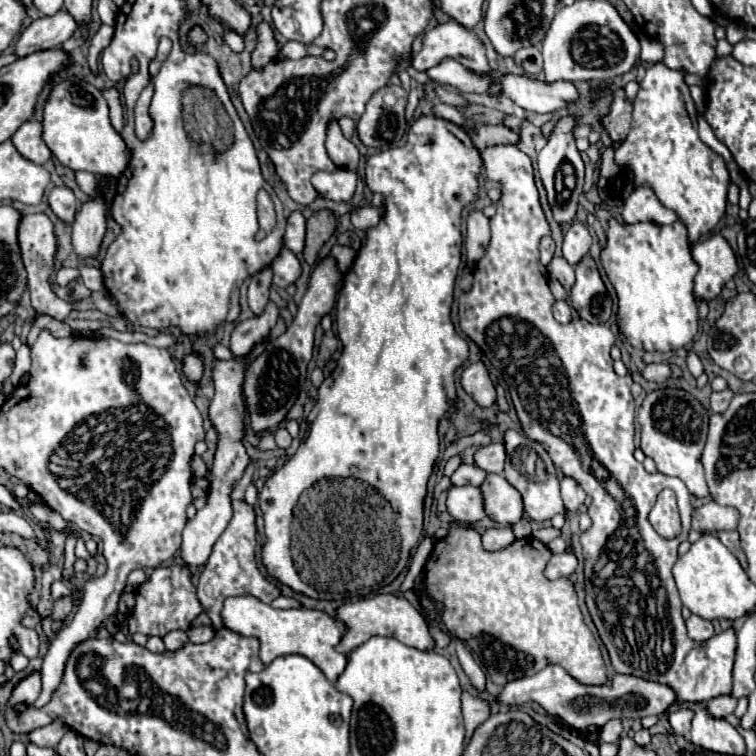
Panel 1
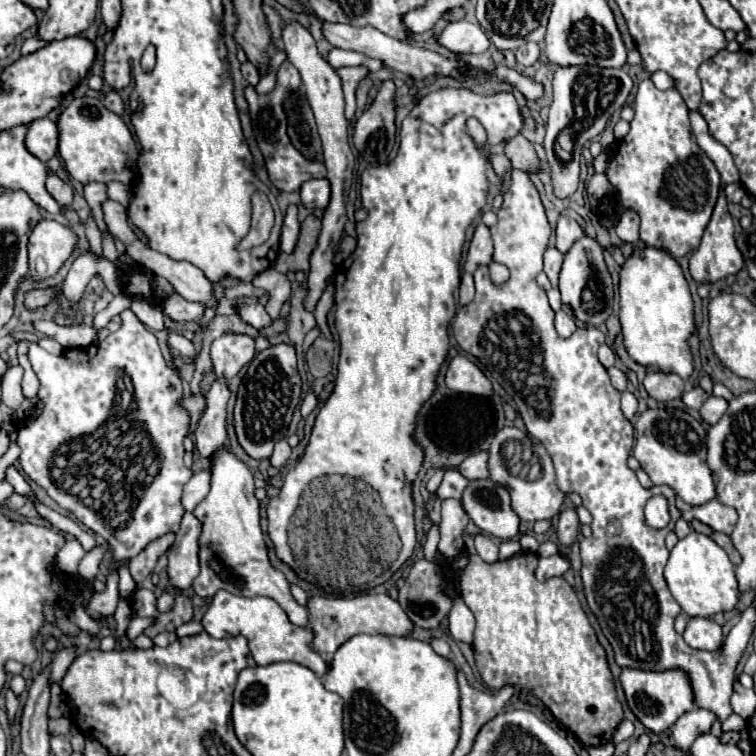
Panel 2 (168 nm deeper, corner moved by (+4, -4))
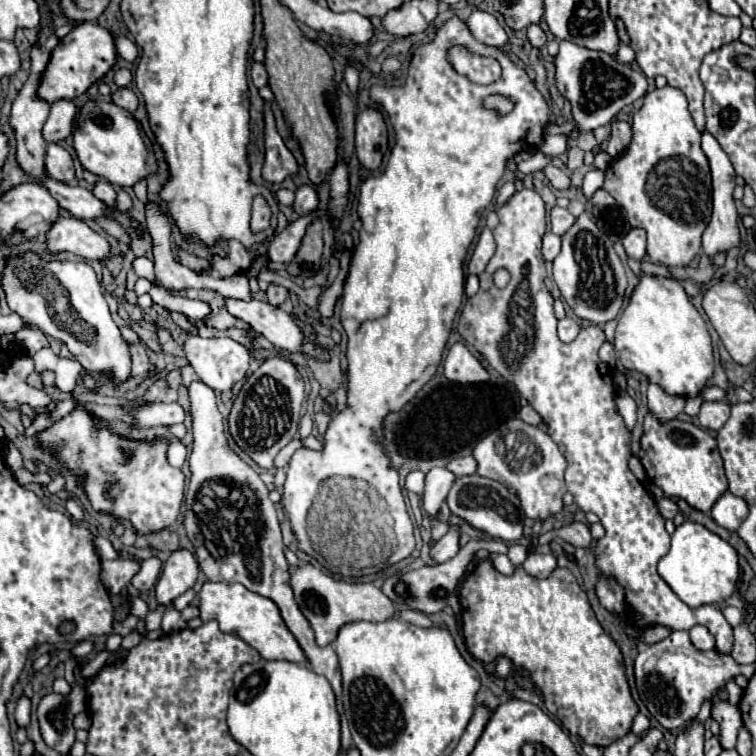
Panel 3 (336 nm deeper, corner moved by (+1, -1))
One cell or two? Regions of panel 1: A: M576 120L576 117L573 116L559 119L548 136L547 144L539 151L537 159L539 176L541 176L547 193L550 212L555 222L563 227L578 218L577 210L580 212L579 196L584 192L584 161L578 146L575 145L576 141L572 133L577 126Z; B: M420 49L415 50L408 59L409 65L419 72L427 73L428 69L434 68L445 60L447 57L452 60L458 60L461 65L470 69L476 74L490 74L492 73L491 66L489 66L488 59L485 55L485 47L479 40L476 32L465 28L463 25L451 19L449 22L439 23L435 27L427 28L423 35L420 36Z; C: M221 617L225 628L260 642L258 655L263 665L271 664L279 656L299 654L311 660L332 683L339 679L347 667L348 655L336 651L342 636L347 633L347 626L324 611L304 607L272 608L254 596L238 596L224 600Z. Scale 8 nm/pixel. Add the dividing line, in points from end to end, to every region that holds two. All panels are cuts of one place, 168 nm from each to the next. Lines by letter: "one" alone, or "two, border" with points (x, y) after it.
A: one
B: one
C: one

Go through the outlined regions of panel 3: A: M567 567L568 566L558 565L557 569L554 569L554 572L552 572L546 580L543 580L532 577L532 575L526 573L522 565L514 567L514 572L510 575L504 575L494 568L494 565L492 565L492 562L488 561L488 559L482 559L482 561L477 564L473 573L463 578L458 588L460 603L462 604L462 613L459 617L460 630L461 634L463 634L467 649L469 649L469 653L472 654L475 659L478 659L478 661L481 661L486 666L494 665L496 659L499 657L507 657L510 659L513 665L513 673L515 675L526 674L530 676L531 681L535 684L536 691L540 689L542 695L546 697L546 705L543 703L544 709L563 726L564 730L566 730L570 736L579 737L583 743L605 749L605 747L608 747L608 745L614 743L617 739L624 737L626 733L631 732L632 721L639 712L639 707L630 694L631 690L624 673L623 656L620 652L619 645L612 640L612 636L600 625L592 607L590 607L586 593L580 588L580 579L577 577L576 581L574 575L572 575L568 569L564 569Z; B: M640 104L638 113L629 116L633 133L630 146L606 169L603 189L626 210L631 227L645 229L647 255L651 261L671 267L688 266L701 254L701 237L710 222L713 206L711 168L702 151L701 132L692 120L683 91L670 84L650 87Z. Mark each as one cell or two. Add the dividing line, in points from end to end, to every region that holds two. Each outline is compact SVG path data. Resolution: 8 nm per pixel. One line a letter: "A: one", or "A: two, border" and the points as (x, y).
A: one
B: one

